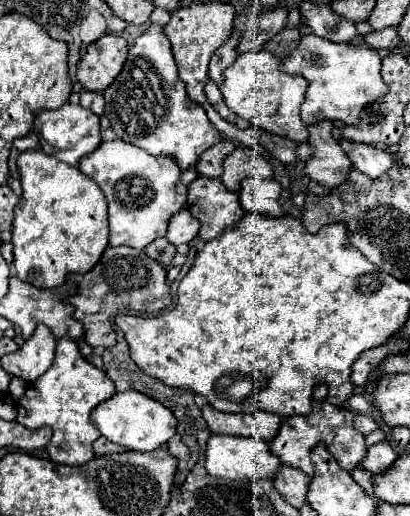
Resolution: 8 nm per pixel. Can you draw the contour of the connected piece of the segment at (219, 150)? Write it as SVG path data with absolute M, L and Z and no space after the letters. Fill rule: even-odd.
M223 139L223 141L217 143L215 147L207 149L207 151L201 155L199 163L197 163L199 175L203 175L203 177L219 177L219 175L223 173L221 163L223 163L223 159L225 159L233 149L235 149L235 145L233 145L233 141L229 141L229 139Z

